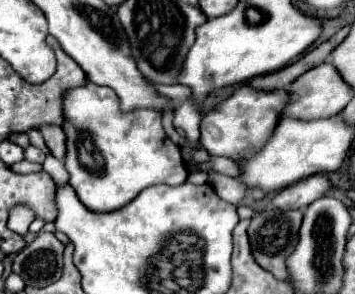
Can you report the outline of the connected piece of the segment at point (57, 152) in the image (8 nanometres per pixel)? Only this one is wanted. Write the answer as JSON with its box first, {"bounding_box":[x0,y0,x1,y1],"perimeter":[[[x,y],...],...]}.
{"bounding_box":[38,125,66,159],"perimeter":[[[40,125],[38,129],[44,135],[44,141],[46,141],[46,147],[50,149],[50,153],[56,159],[62,159],[64,153],[66,153],[66,145],[64,145],[66,137],[64,137],[62,127],[58,127],[58,125]]]}

